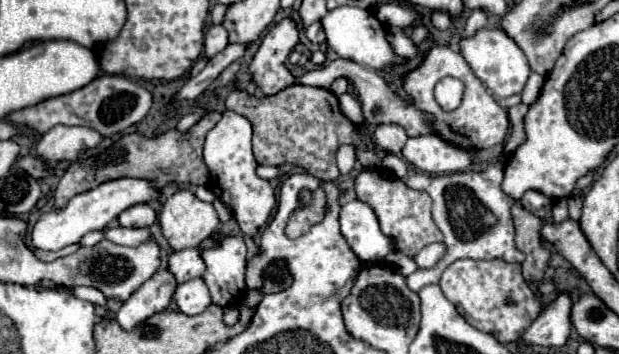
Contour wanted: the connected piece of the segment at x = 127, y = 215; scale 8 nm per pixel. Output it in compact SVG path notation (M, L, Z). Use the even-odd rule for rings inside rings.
M149 204L131 206L119 214L119 224L125 228L149 228L155 220L155 210Z

